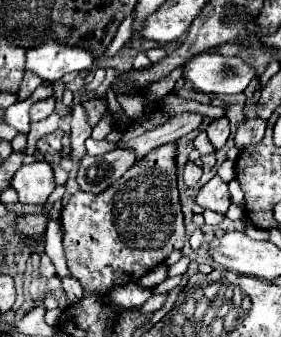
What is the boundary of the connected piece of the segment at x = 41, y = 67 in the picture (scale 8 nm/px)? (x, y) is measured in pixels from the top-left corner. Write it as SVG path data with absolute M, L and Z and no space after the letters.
M47 39L27 51L27 69L51 83L71 71L91 69L93 61L95 57L87 51L87 47L71 47L57 39Z

